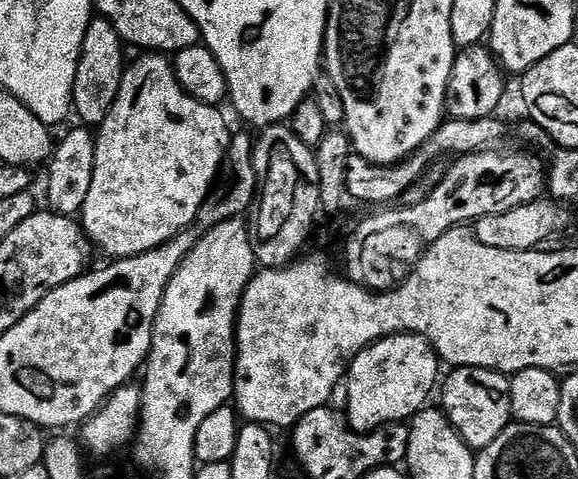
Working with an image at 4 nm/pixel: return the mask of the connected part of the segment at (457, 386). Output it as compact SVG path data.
M452 368L449 373L443 377L444 393L439 401L444 415L469 448L479 450L490 446L512 420L509 377L492 368Z

